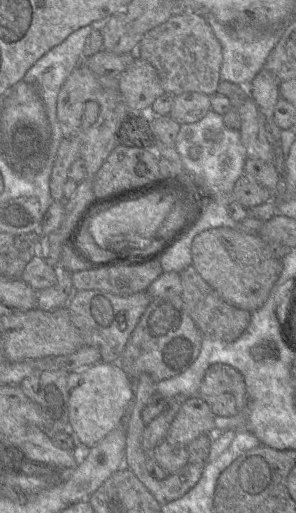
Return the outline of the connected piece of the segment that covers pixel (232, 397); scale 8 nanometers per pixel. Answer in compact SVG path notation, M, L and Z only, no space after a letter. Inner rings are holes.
M216 363L208 367L197 395L210 407L215 417L231 417L245 410L247 392L243 376L230 365Z

